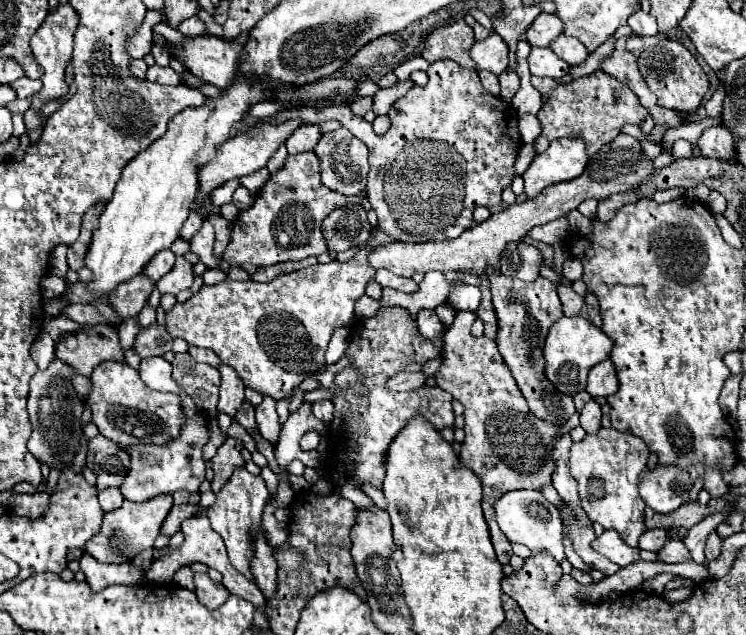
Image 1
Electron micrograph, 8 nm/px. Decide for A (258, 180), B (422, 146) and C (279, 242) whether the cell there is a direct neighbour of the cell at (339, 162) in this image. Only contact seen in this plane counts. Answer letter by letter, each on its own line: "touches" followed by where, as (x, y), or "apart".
A: apart
B: touches (367, 151)
C: touches (328, 186)

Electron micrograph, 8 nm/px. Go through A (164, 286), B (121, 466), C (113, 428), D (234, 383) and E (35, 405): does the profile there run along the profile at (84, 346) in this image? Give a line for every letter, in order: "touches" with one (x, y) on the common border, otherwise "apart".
A: apart
B: apart
C: touches (106, 360)
D: apart
E: touches (67, 361)

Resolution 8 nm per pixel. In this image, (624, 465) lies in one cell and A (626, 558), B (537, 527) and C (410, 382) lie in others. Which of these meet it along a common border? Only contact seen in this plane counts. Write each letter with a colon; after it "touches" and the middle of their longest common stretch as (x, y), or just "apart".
A: touches (621, 536)
B: apart
C: apart

